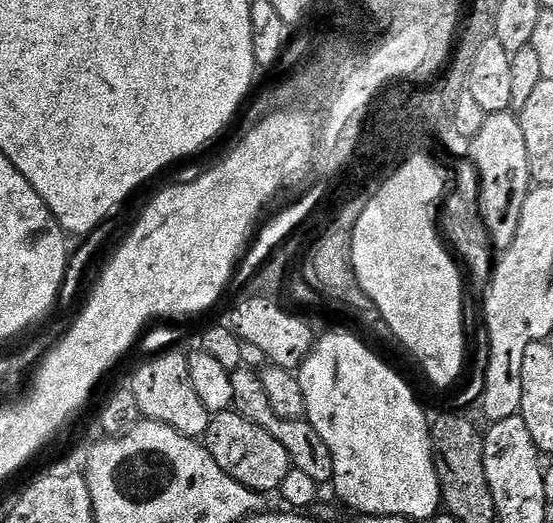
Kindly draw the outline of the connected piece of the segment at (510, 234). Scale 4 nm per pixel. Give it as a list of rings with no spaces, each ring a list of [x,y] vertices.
[[[502,110],[496,114],[488,114],[485,124],[481,124],[481,132],[469,139],[471,146],[470,161],[475,163],[479,173],[479,218],[487,229],[487,237],[496,251],[504,252],[513,244],[517,236],[517,228],[521,219],[521,210],[525,205],[526,197],[533,189],[531,173],[529,172],[529,151],[525,149],[525,135],[521,132],[518,117],[511,110]]]

